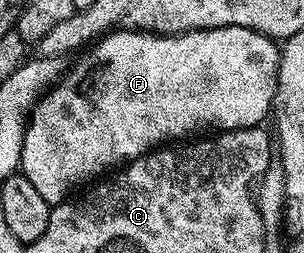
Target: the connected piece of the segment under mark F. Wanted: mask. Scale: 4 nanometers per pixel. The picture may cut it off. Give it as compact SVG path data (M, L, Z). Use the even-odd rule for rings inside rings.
M223 26L209 30L188 30L184 34L150 34L135 28L118 29L120 28L105 33L99 41L89 45L79 55L81 58L73 66L71 63L70 69L61 77L60 81L32 107L28 124L24 128L19 169L26 176L26 180L30 180L30 184L34 184L35 190L42 195L42 200L46 200L50 204L65 201L75 191L72 190L75 186L87 187L89 184L95 183L101 176L107 175L113 168L133 162L134 159L141 158L143 154L147 154L149 150L159 147L161 144L188 140L201 132L223 132L260 126L263 123L263 118L267 114L269 117L273 113L276 101L276 77L278 76L280 46L273 39L267 38L266 35L259 34L258 31L250 28L238 28L237 26Z

